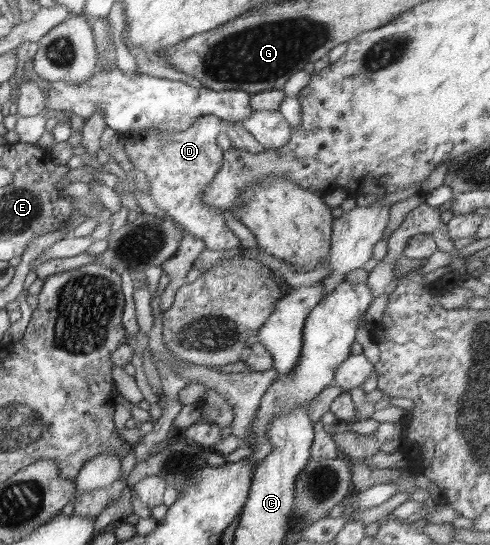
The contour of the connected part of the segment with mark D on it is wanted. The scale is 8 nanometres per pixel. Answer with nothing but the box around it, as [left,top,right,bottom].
[122,115,241,251]

